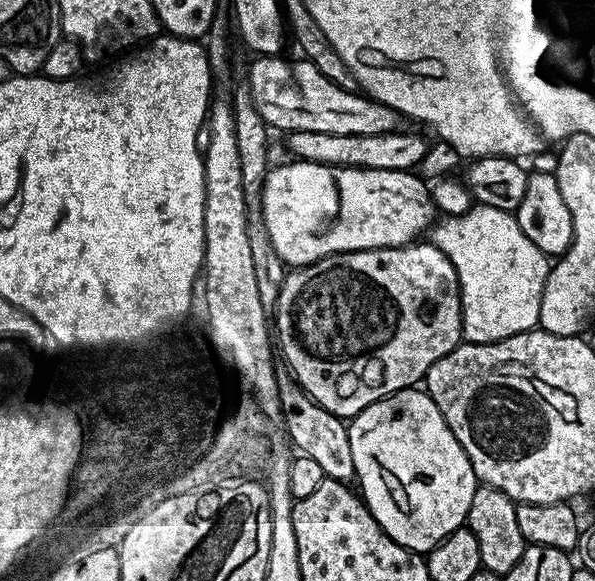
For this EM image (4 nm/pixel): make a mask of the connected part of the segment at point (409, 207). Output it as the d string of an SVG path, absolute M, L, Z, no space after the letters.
M312 161L276 164L263 181L263 217L286 267L311 265L337 253L413 245L436 221L431 186L411 171L340 169Z

